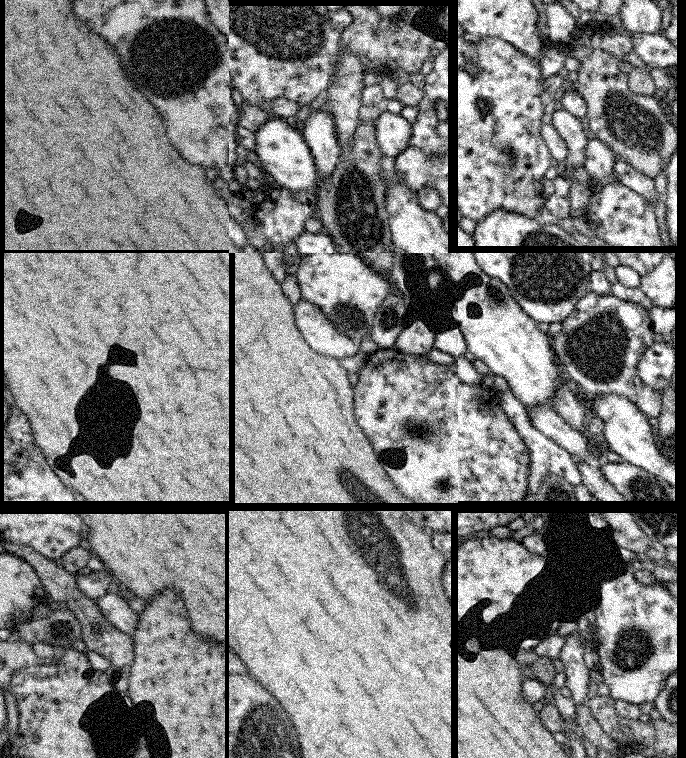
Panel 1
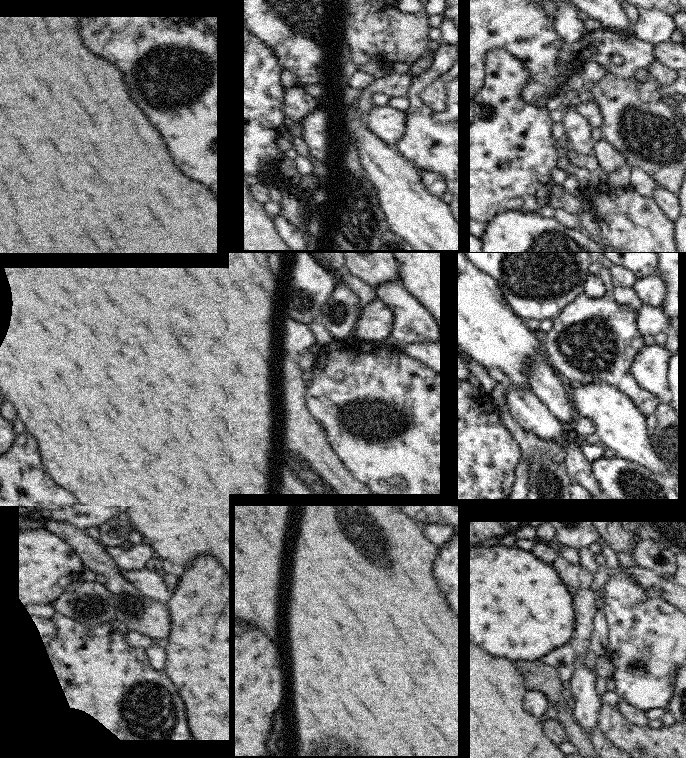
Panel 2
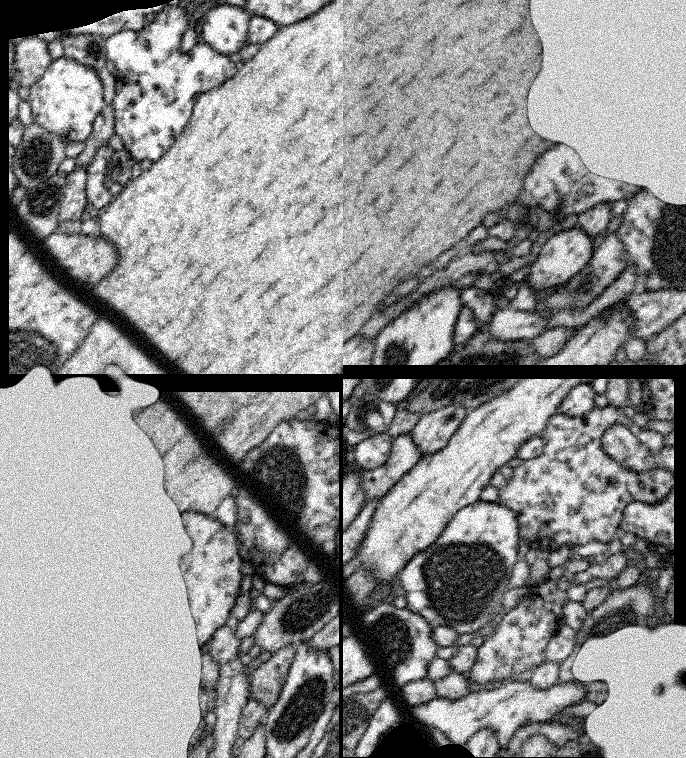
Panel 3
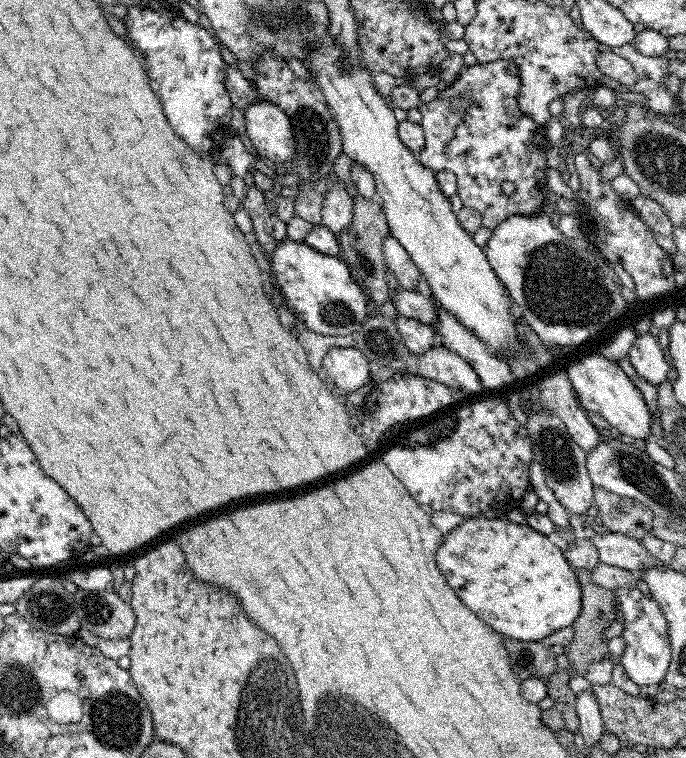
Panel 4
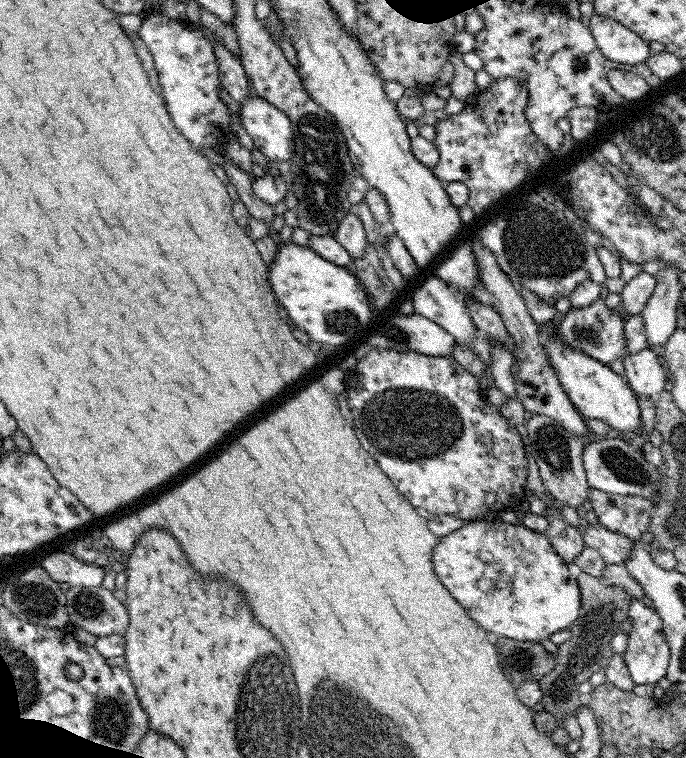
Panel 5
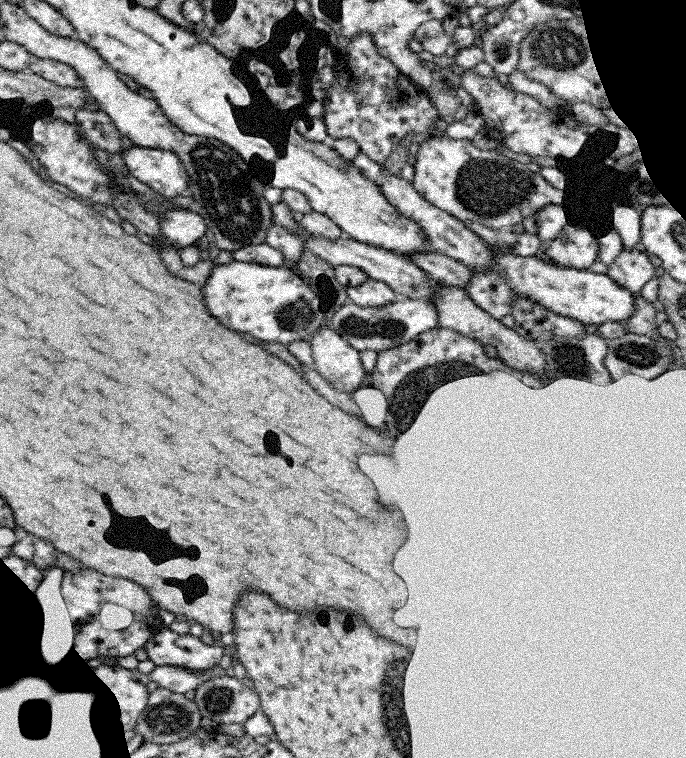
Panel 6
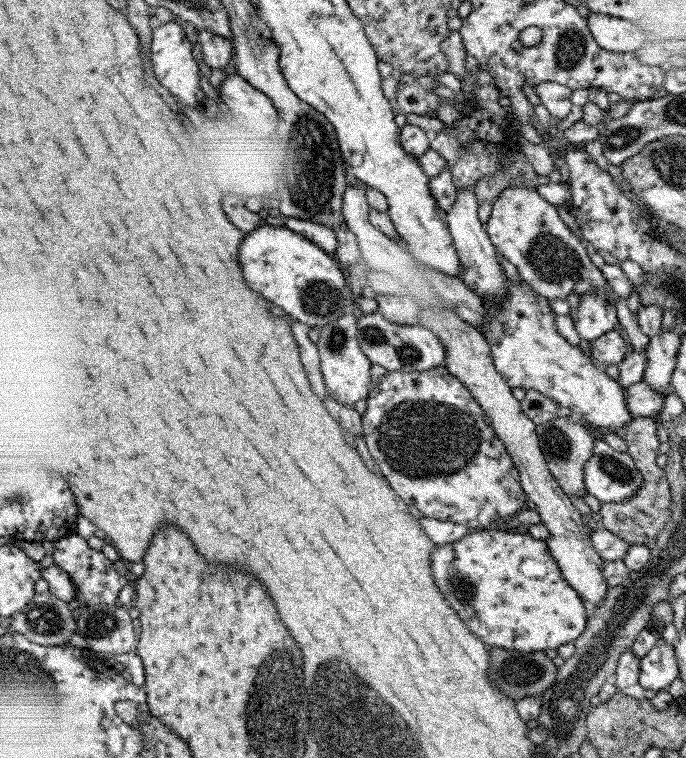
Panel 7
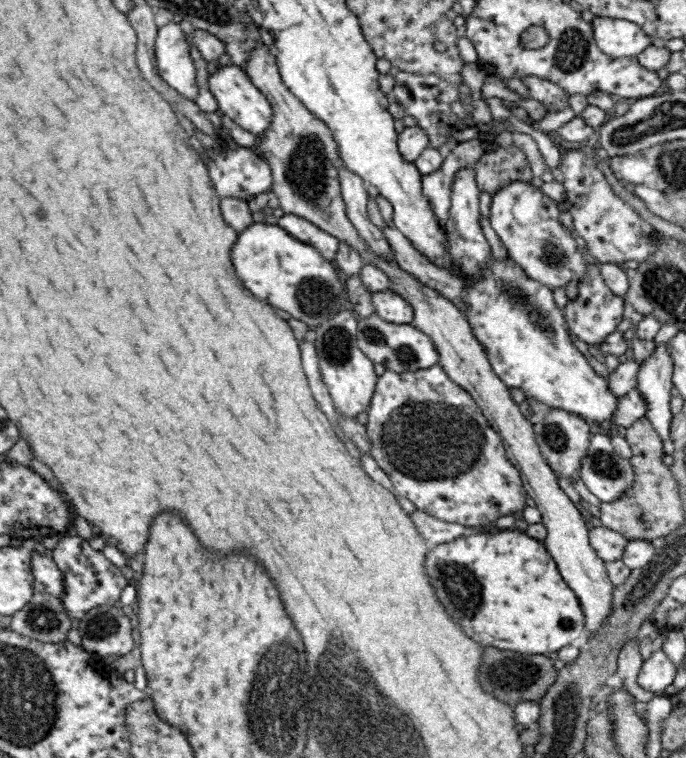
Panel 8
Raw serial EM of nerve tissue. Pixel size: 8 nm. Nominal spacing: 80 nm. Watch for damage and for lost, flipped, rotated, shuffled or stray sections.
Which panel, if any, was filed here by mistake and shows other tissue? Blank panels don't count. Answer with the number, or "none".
none

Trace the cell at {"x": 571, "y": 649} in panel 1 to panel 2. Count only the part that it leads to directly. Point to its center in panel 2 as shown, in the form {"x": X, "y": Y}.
{"x": 583, "y": 691}

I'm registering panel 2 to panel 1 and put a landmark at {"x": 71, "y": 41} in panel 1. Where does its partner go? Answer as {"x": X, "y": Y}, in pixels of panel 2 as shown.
{"x": 63, "y": 62}

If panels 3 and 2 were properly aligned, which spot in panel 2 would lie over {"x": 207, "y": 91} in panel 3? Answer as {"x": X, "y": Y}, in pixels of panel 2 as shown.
{"x": 43, "y": 467}

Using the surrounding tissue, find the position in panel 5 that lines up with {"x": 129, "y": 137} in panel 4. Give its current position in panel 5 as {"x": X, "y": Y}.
{"x": 134, "y": 141}

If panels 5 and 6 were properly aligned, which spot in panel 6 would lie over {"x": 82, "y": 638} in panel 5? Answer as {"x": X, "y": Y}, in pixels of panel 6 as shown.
{"x": 226, "y": 733}

